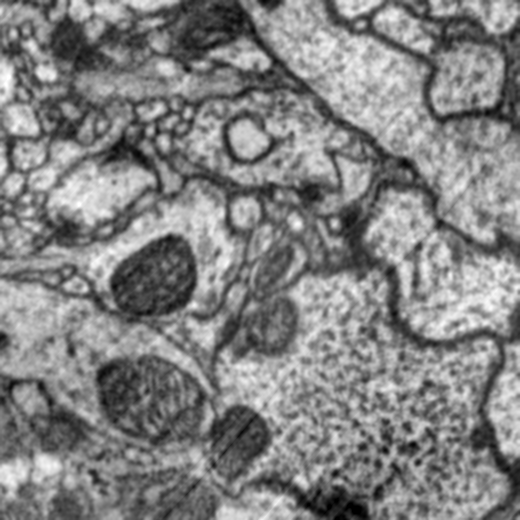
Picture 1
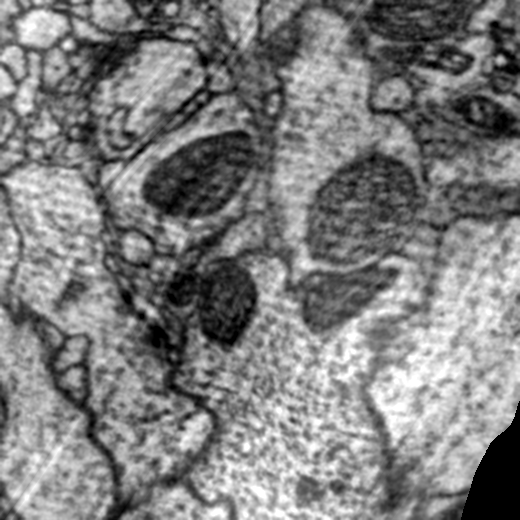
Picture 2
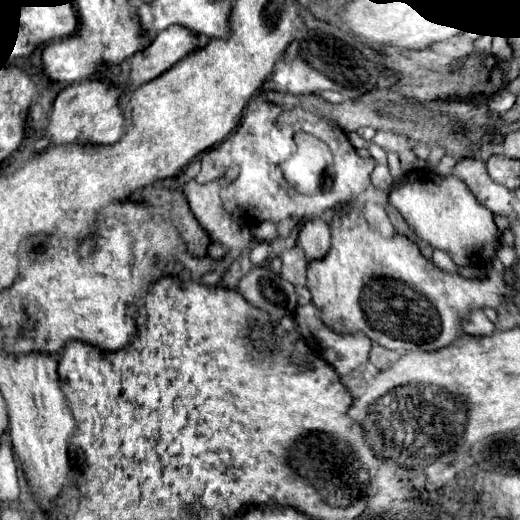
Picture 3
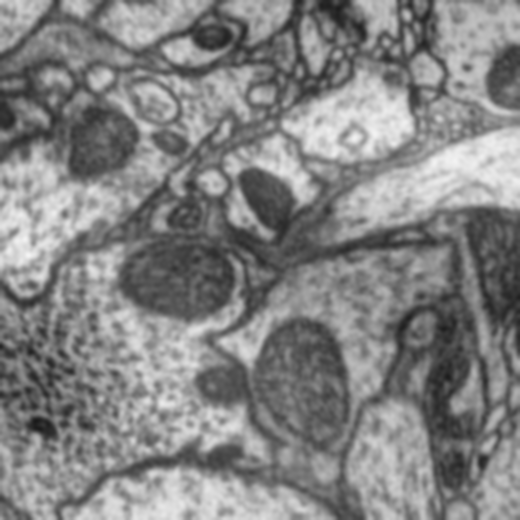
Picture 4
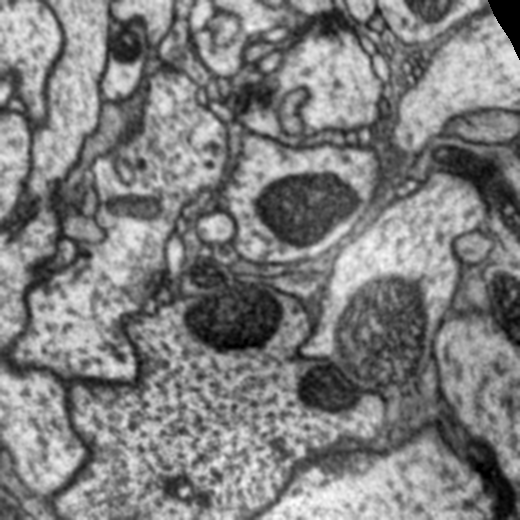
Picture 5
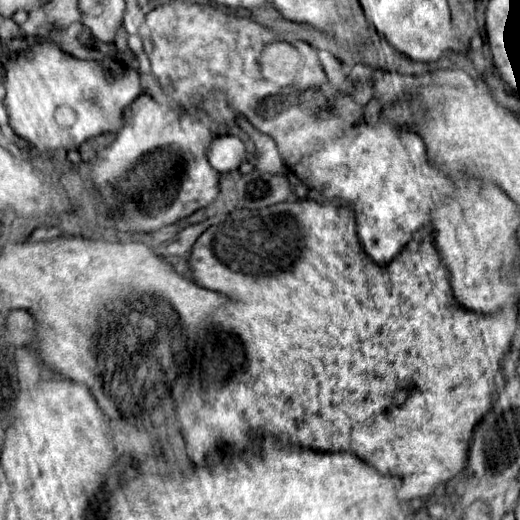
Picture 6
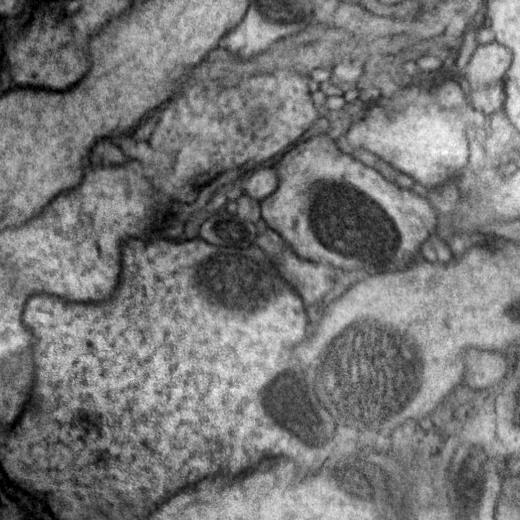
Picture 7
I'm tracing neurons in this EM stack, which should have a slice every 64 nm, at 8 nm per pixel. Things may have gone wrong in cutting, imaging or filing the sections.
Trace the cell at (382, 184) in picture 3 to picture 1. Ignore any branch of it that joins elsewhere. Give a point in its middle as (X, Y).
(163, 141)

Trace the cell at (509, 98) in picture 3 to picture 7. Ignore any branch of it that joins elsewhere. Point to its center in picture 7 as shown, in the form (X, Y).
(456, 29)

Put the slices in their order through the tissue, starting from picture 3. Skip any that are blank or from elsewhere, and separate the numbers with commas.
3, 1, 7, 2, 5, 6, 4

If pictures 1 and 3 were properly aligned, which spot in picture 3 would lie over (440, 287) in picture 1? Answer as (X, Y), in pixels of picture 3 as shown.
(110, 293)

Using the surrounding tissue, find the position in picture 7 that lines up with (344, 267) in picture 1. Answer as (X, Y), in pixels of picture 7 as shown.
(162, 238)

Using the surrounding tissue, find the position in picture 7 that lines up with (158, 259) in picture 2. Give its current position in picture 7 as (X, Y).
(252, 206)

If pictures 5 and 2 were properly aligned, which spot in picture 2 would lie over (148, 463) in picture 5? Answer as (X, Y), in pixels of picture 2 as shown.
(272, 490)

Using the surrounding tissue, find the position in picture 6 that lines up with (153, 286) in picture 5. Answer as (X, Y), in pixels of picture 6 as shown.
(306, 176)

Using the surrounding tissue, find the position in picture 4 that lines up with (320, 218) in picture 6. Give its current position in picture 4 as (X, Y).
(104, 258)

